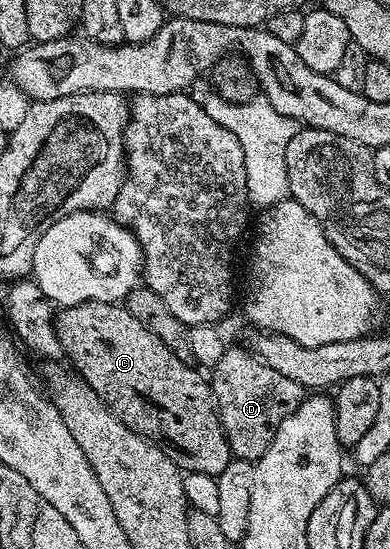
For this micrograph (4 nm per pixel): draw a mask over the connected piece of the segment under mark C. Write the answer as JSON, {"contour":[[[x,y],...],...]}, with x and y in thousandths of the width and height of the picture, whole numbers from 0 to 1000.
{"contour":[[[218,548],[203,556],[172,556],[141,568],[138,601],[164,650],[182,658],[177,663],[187,678],[228,698],[231,709],[246,712],[274,745],[290,749],[341,789],[444,820],[438,832],[472,862],[523,862],[556,869],[582,860],[595,827],[569,785],[536,692],[515,687],[490,659],[451,654],[423,625],[400,617],[400,610],[390,610],[390,603],[379,603],[379,596],[369,596],[369,588],[359,588],[359,581],[349,581],[349,574],[338,574],[321,554]]]}

